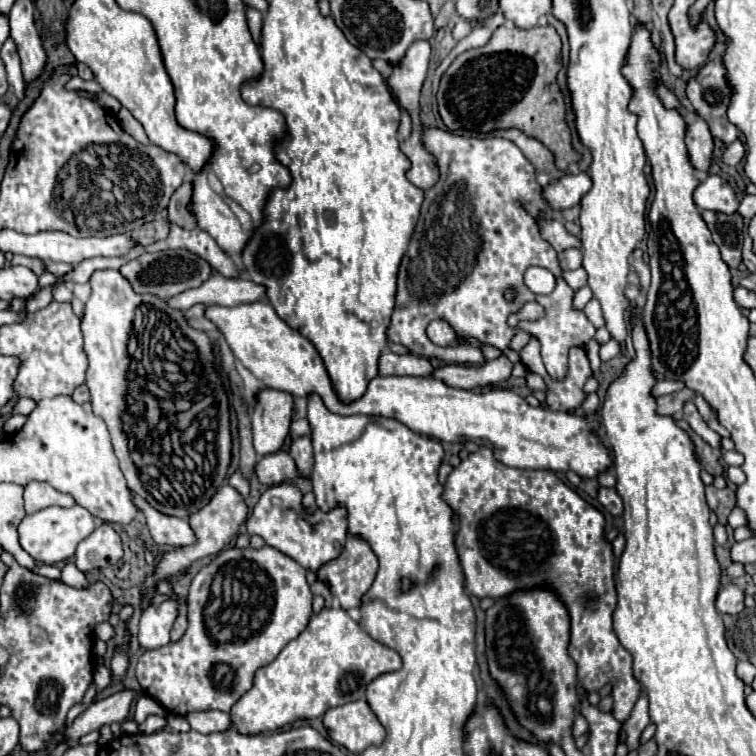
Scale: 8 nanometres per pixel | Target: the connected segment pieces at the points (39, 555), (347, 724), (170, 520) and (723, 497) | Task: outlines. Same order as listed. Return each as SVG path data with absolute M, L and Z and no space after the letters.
M80 505L74 507L46 507L34 515L26 515L22 523L18 525L20 533L20 543L22 547L38 561L38 563L48 563L56 565L60 561L66 561L74 555L76 545L86 539L94 531L94 517L90 511L86 511Z
M366 699L332 707L322 717L330 741L346 747L352 753L362 753L374 743L382 743L386 731L378 723Z
M132 497L134 505L144 513L146 523L150 527L150 535L158 545L172 545L172 547L188 547L196 543L196 535L190 529L186 519L162 515L152 509L144 499Z
M710 485L710 487L706 487L706 499L708 499L708 507L718 515L718 523L726 525L726 519L736 505L736 493L728 487L716 489Z

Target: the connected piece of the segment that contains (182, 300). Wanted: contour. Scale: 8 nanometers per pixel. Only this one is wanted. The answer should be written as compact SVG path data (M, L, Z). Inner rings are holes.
M212 275L200 287L188 289L188 291L172 297L168 303L172 307L186 311L196 303L232 307L232 305L240 305L240 303L252 303L262 297L264 297L264 287L250 283L248 279L226 279L222 275Z

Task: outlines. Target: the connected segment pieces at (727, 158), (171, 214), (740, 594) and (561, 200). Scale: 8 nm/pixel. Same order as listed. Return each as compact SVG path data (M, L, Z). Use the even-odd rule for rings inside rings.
M734 141L734 143L728 145L728 149L726 149L726 153L724 153L724 163L736 167L744 157L746 157L746 147L744 147L744 143L742 143L742 141Z
M186 179L176 189L176 193L172 195L170 205L168 205L168 219L170 219L170 223L180 225L184 229L194 229L196 227L196 217L192 215L192 211L188 211L188 205L192 201L192 189L194 189L192 181Z
M732 583L724 585L716 597L716 609L720 613L730 613L730 615L740 613L744 609L744 591Z
M576 173L576 175L564 175L558 179L558 183L544 187L544 199L554 209L568 209L580 203L582 195L590 191L590 175L588 173Z

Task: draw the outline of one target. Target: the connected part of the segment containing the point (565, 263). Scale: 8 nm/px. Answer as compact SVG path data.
M566 249L562 253L558 253L558 261L560 261L560 269L578 269L582 265L582 251L580 249Z

